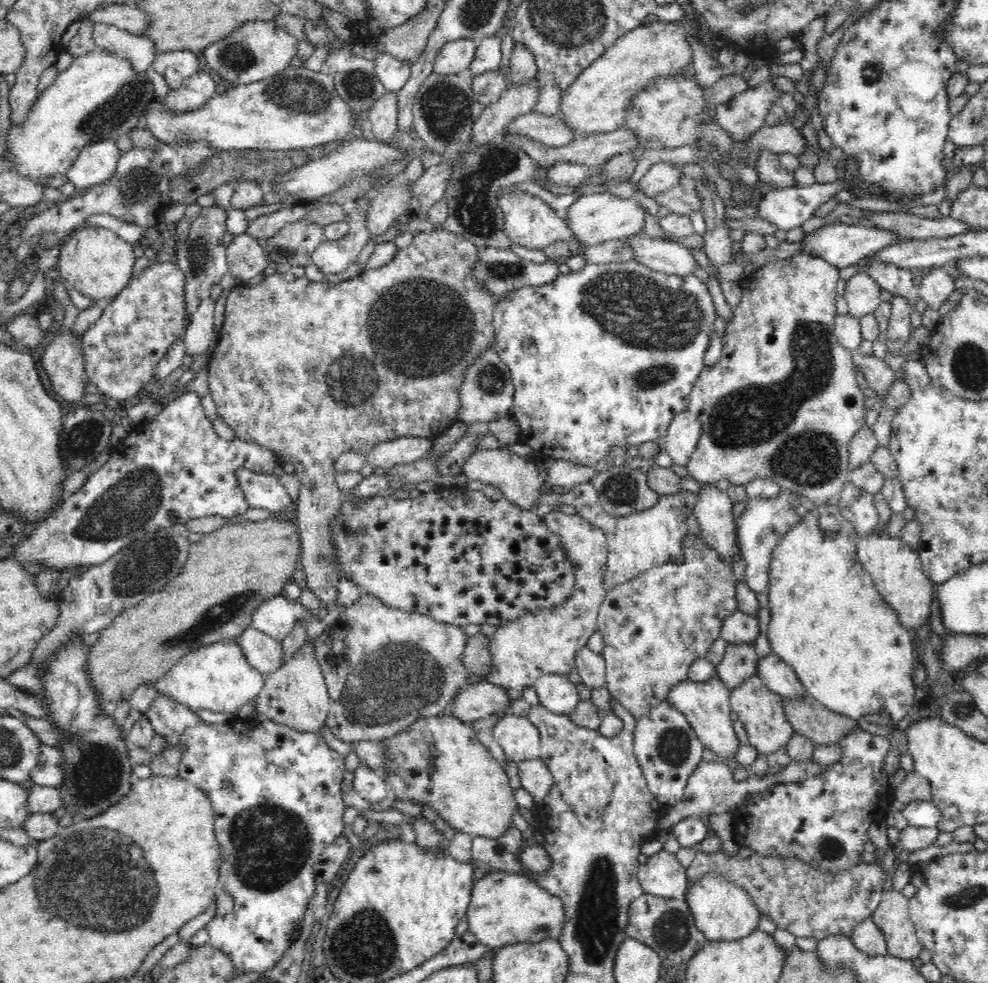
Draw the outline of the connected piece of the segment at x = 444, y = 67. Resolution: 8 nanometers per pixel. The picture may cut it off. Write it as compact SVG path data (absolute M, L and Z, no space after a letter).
M460 39L447 42L435 56L434 73L458 74L475 59L478 44L475 40Z

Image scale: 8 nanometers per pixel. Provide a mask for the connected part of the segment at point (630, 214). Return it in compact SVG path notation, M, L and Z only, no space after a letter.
M617 191L580 195L576 200L564 210L568 228L578 241L581 248L602 244L607 241L630 236L636 232L645 231L642 226L644 223L644 207L640 205L635 197L620 198Z

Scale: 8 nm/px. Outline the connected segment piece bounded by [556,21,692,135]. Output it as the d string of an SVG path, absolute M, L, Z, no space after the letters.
M653 21L642 24L620 37L588 68L584 68L572 84L562 92L561 109L556 115L577 135L613 132L625 124L625 115L632 94L656 76L674 76L682 68L689 69L692 51L684 30L676 23Z

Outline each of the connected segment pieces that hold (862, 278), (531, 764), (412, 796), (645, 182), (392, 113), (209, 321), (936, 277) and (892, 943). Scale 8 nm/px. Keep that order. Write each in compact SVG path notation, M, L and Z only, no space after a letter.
M866 271L854 274L845 286L848 312L856 318L873 313L881 302L880 292L882 288Z
M540 758L518 763L518 774L523 786L534 798L536 804L547 795L553 776L547 764Z
M436 715L432 718L422 718L418 720L418 723L414 724L409 731L400 734L400 736L392 737L386 740L387 746L389 746L389 755L387 756L387 761L385 768L387 768L387 775L384 776L392 788L394 788L395 796L398 796L399 800L410 800L414 804L429 804L438 814L445 820L445 822L455 830L461 830L462 832L467 832L475 836L484 836L488 838L501 837L513 824L512 816L514 812L517 811L519 807L518 803L514 799L514 789L510 787L510 781L508 780L508 775L504 771L503 763L497 758L494 758L490 751L476 738L476 732L467 726L466 723L462 723L460 720L453 718L452 715Z
M656 162L648 172L640 178L640 190L645 196L654 198L658 194L668 192L681 180L682 171L671 163Z
M387 92L377 104L367 112L368 127L380 144L390 145L397 132L399 104L395 92Z
M211 296L202 298L198 304L196 312L191 316L191 321L187 326L184 342L187 354L202 354L208 350L208 344L212 340L214 325L214 306L216 300Z
M934 266L924 269L924 274L920 276L920 284L916 288L915 294L918 298L927 302L927 306L938 310L954 292L954 278L947 271L945 266Z
M885 890L871 919L885 936L888 955L908 960L918 957L923 944L909 915L909 898L902 891Z

